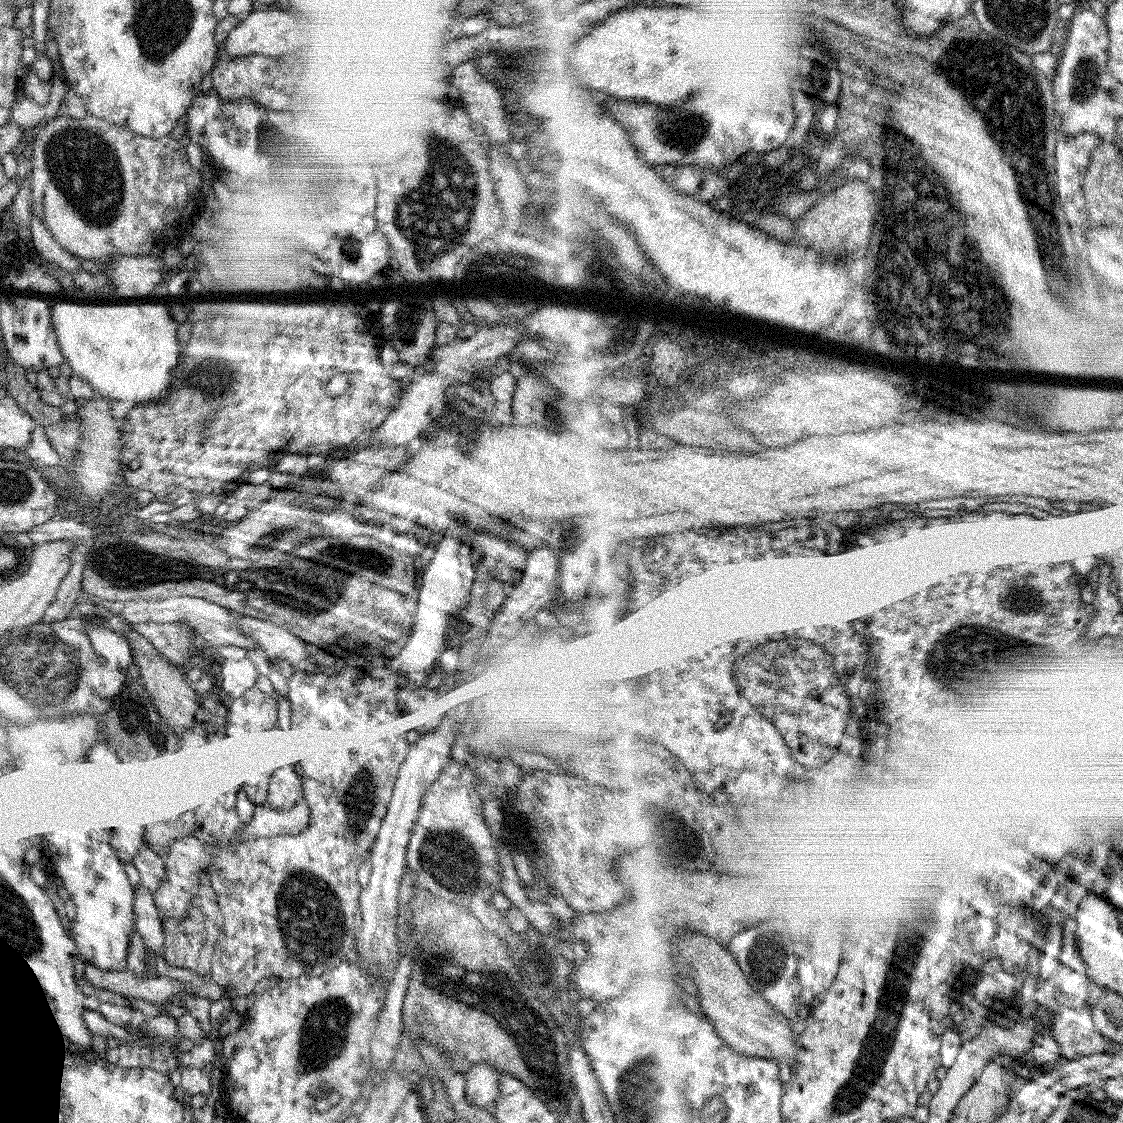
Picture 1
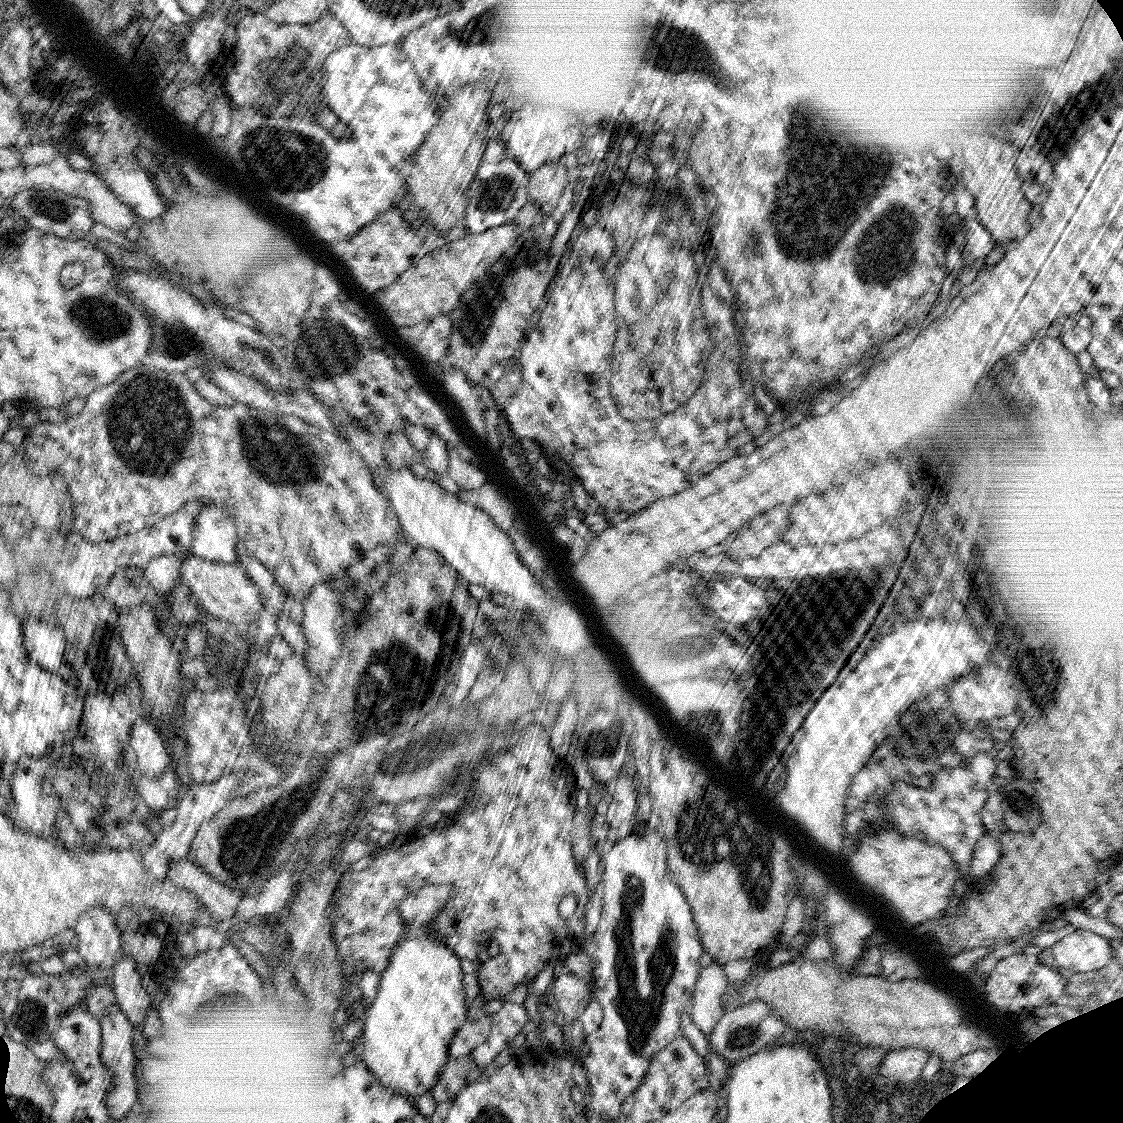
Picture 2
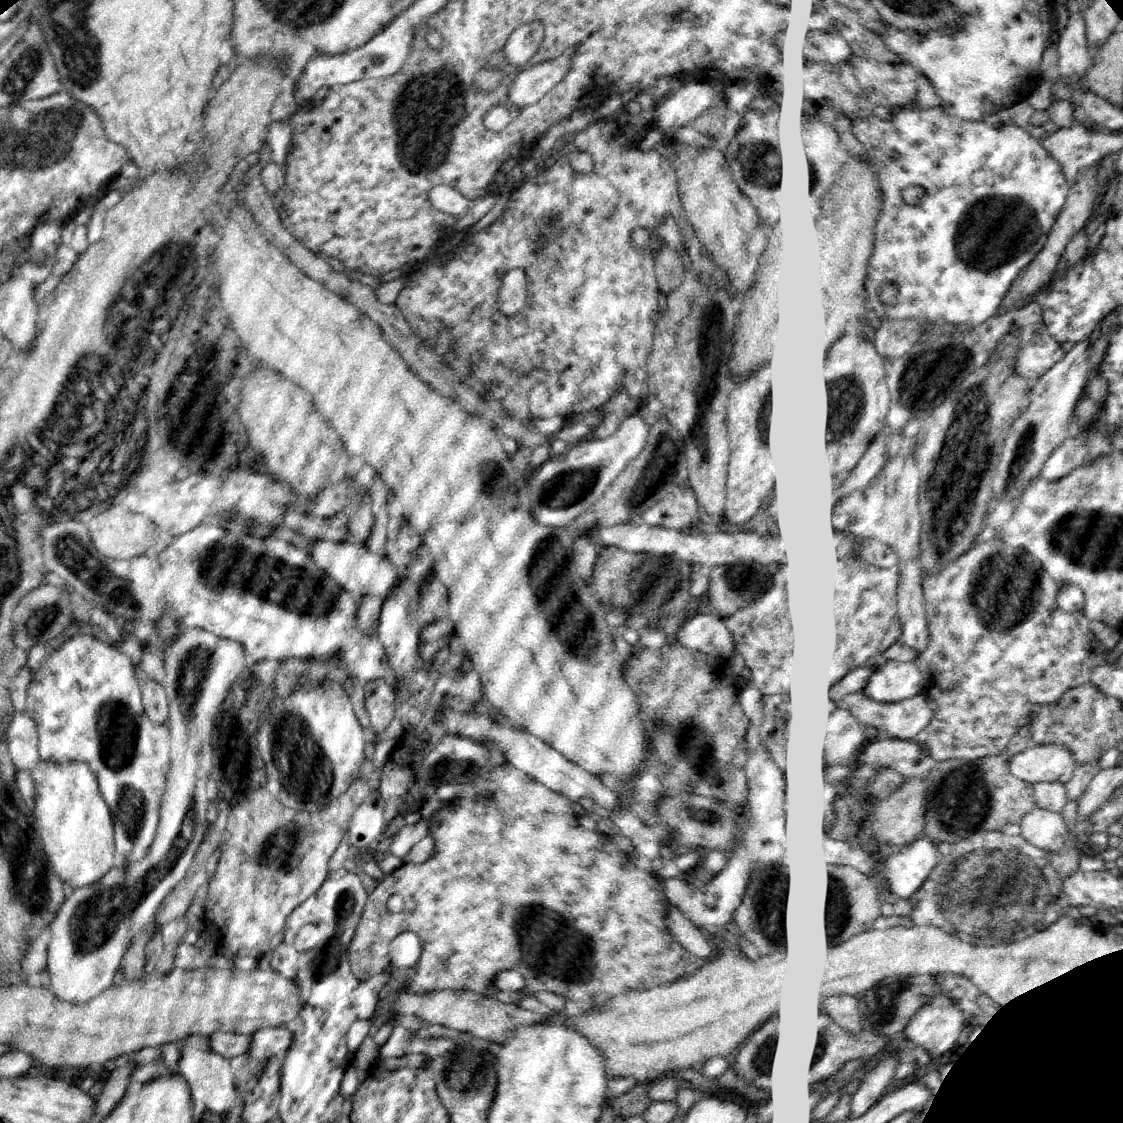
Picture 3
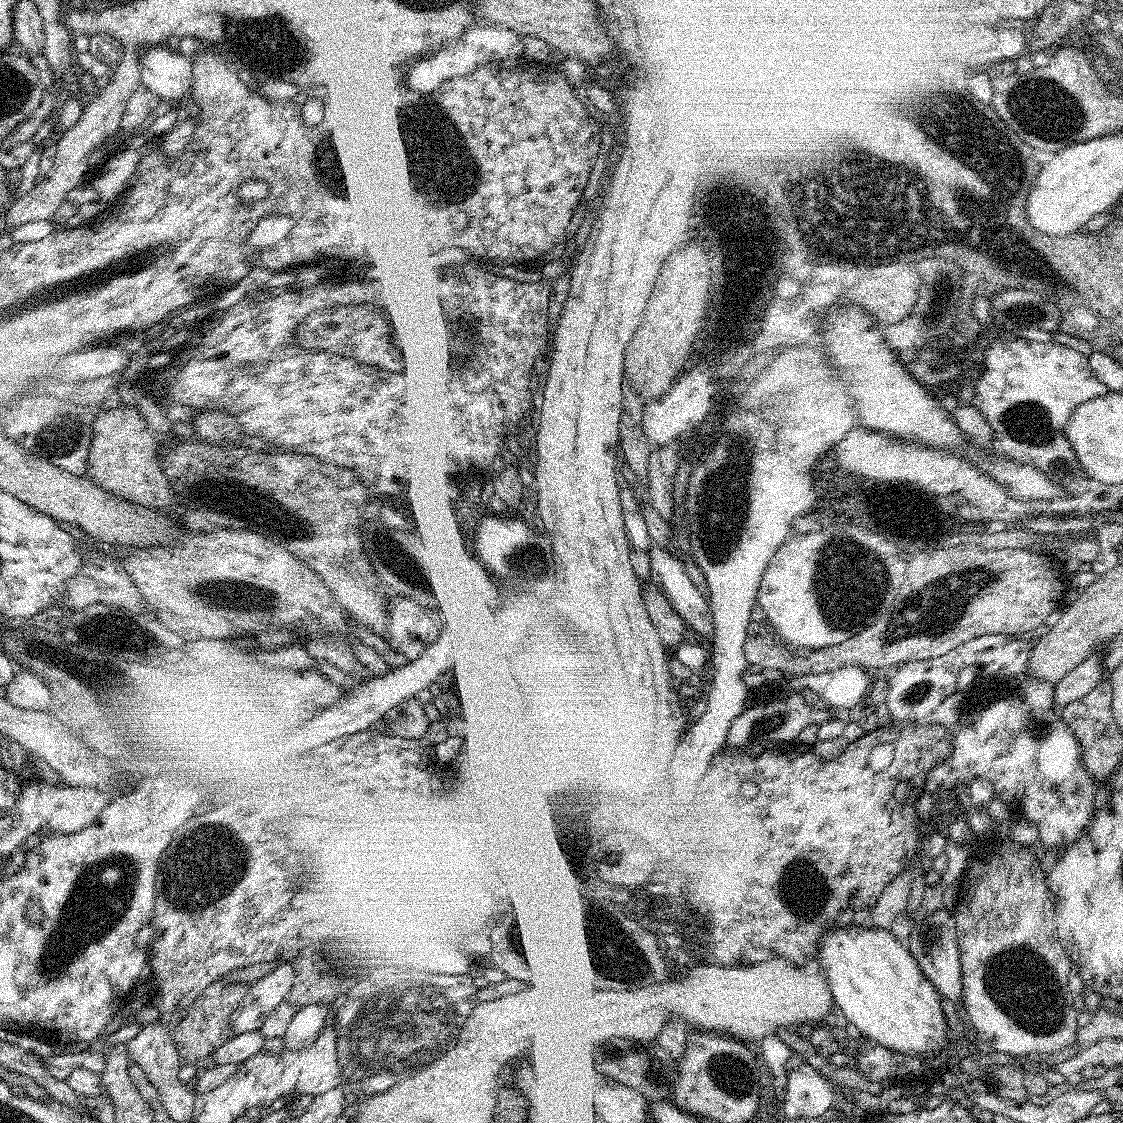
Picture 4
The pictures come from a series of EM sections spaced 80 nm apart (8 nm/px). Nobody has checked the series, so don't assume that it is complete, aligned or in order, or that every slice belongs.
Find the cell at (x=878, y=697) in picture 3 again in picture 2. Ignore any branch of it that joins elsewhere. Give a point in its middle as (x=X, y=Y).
(x=214, y=536)

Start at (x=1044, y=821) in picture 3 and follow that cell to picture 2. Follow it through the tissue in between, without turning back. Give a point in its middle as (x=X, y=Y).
(x=46, y=646)

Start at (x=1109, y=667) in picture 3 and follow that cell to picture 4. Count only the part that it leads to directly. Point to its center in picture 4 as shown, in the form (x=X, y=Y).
(x=153, y=1046)

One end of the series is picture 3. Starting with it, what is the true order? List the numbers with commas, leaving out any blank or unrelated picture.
3, 4, 1, 2

